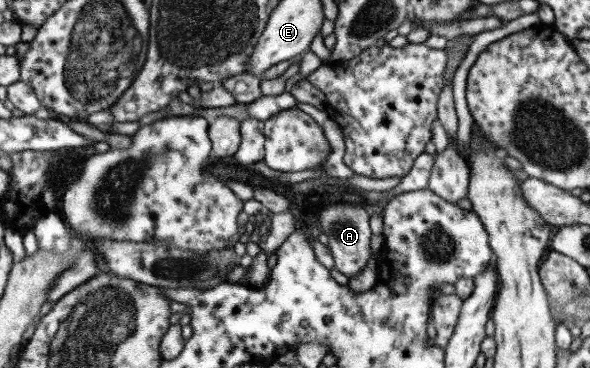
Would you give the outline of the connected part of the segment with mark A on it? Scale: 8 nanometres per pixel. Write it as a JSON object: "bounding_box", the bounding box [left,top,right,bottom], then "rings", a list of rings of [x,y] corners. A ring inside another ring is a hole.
{"bounding_box":[318,202,371,279],"rings":[[[350,202],[327,206],[318,215],[321,232],[328,235],[327,247],[332,252],[335,267],[348,279],[352,279],[353,275],[362,271],[371,258],[369,218],[366,206]]]}

